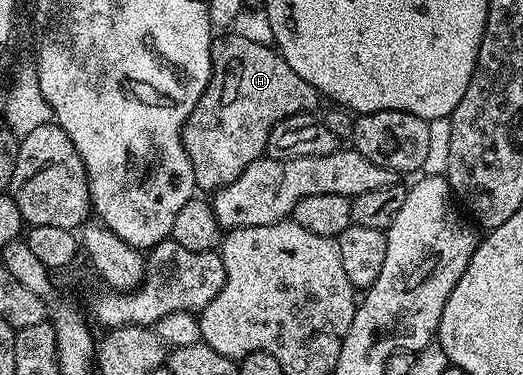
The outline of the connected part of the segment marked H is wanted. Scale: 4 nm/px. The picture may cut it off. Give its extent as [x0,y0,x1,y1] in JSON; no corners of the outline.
[183,32,321,192]

